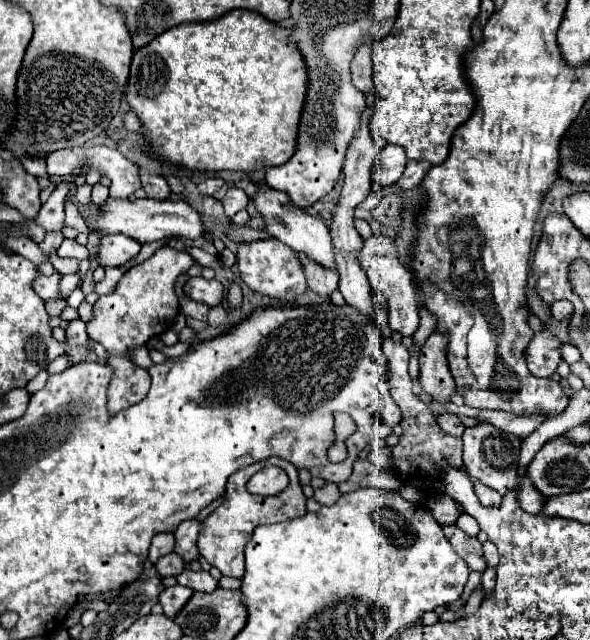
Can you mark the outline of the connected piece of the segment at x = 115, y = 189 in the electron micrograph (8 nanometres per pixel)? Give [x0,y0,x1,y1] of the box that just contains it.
[47,145,141,199]

